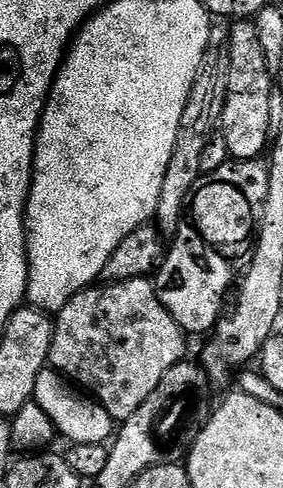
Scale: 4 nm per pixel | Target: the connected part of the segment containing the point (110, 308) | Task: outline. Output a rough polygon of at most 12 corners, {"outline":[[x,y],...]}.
{"outline":[[150,278],[57,311],[49,365],[125,422],[187,357]]}

